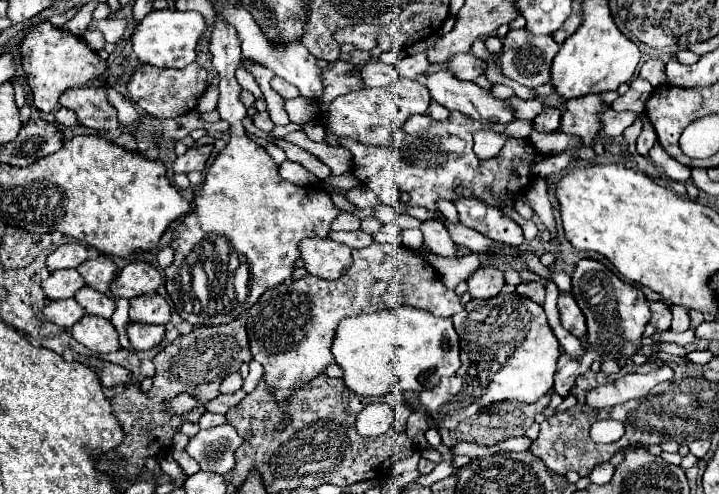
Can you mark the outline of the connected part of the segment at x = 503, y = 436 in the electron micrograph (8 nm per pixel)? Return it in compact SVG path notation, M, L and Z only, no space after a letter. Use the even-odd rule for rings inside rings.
M552 388L545 396L541 397L538 402L533 404L508 400L487 406L487 410L479 410L479 414L473 414L469 420L463 420L455 430L439 430L439 434L441 434L441 438L443 438L443 444L445 444L447 448L455 446L457 442L475 442L475 444L479 444L479 446L493 446L493 444L505 442L507 438L522 436L525 434L525 430L534 423L534 418L537 414L537 403L538 414L542 414L554 392L555 390Z

